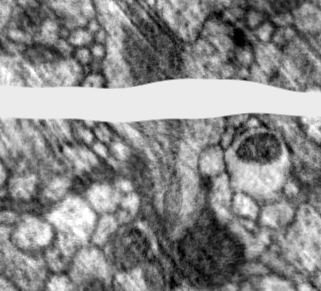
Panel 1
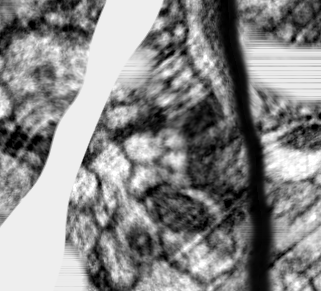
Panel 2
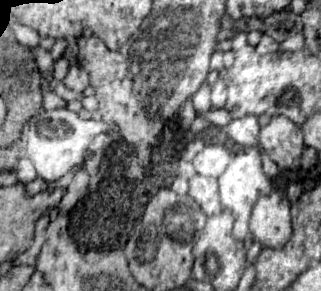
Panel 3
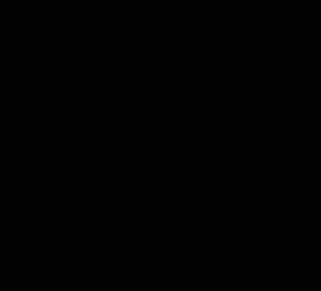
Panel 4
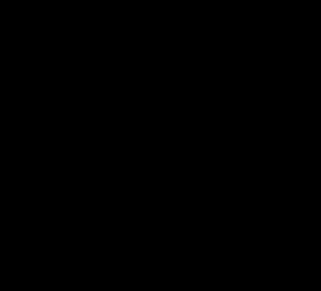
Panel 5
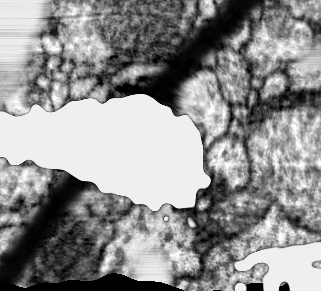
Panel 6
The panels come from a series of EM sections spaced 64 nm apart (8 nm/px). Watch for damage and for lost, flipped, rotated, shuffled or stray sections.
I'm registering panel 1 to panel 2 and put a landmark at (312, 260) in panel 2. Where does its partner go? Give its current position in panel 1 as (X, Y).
(318, 270)

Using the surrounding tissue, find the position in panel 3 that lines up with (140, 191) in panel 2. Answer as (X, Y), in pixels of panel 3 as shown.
(208, 213)

